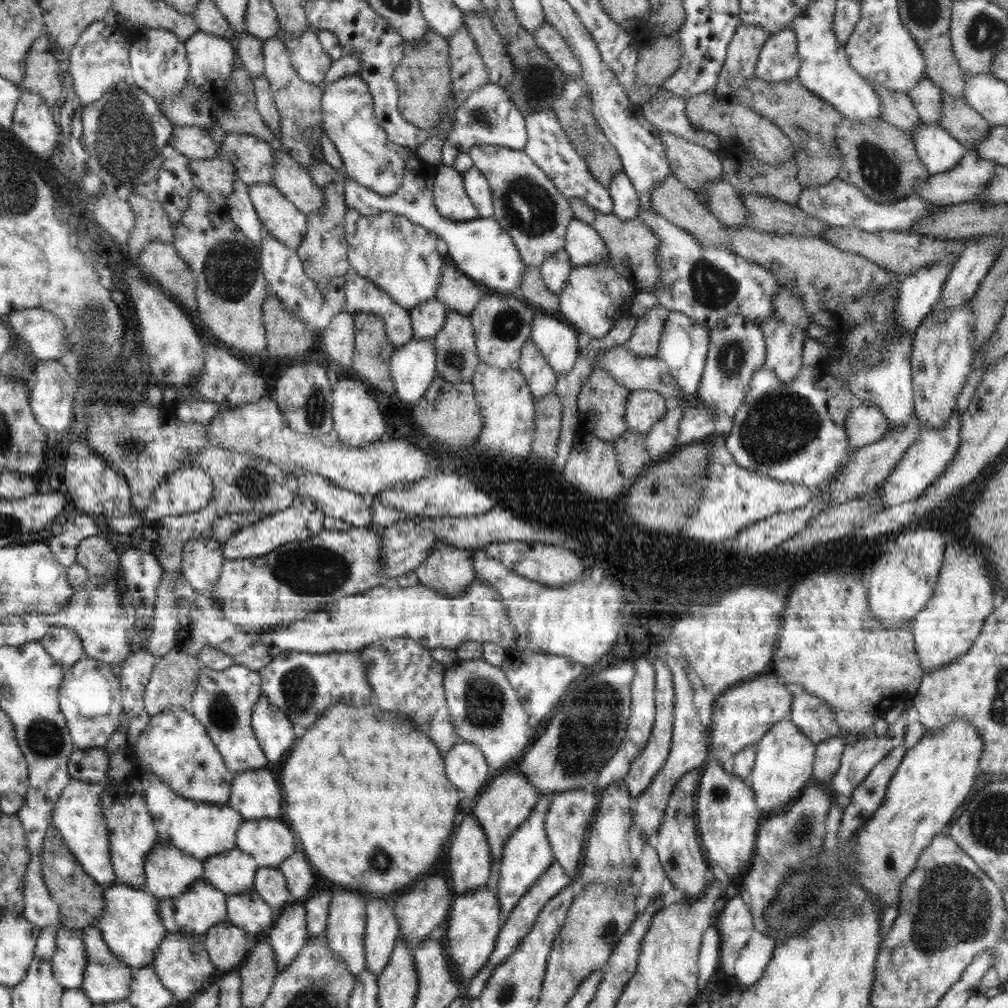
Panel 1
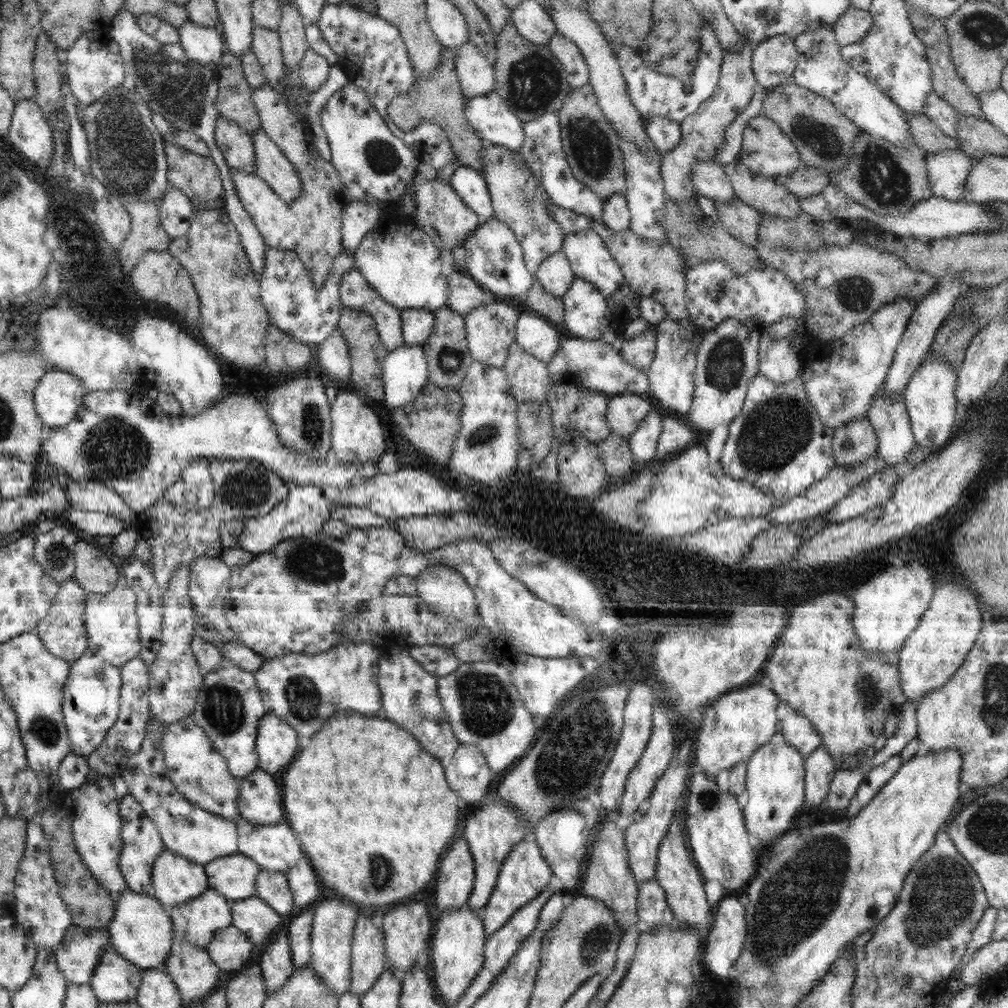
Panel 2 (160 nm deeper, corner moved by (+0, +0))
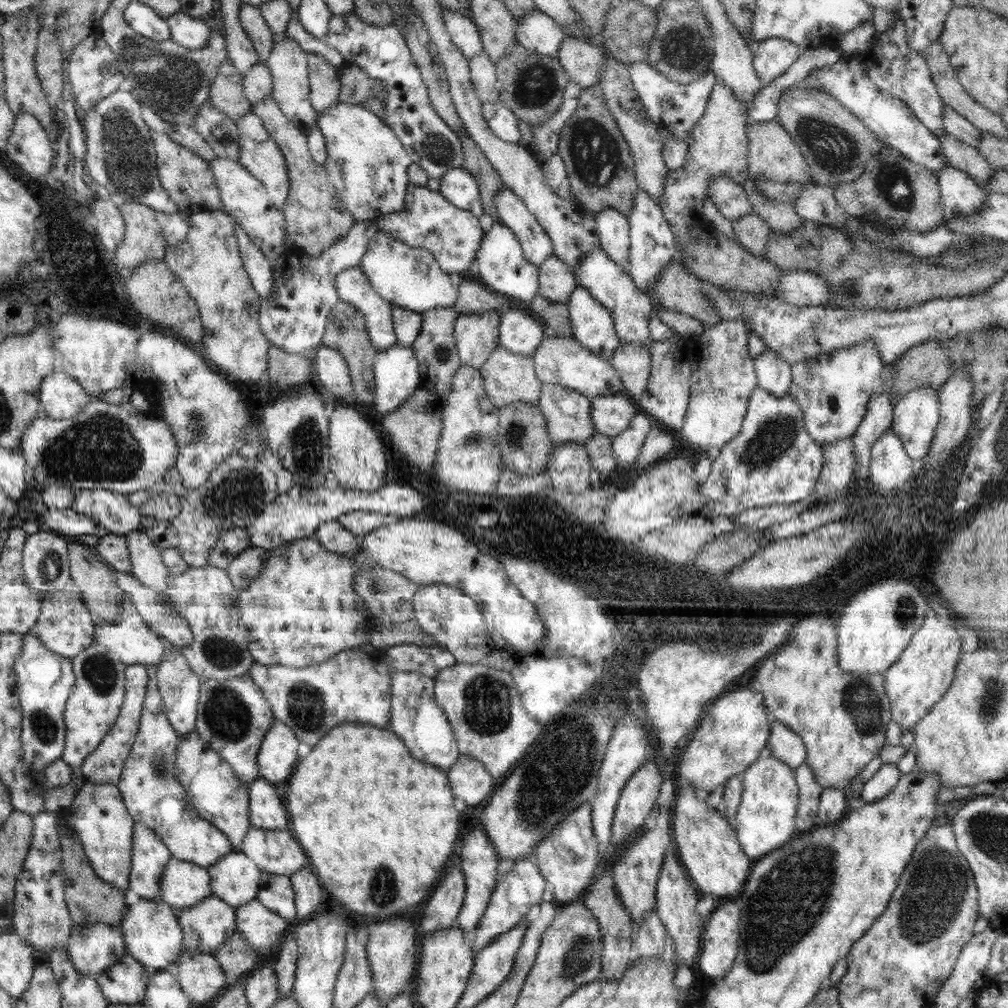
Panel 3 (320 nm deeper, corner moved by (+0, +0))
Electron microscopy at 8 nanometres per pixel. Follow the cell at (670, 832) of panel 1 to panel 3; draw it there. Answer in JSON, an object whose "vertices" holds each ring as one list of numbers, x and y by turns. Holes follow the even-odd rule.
{"vertices":[[675,851,667,852,664,855,664,862,659,874,655,890,655,911,664,923,666,932,670,934,674,943,674,952,678,965,690,965,692,960,699,954,701,938,703,936,706,919,699,918,695,913,700,892,696,890,687,871,677,858]]}

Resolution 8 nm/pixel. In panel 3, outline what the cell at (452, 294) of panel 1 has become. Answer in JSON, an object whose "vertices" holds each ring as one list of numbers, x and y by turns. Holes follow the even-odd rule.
{"vertices":[[464,280,457,289,458,298,452,308,460,315,504,310,502,298,485,285]]}

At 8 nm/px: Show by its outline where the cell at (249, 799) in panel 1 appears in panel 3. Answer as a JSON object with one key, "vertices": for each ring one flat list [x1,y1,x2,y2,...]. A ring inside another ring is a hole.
{"vertices":[[259,776,247,786,249,792,250,825,266,830,287,829,288,812,276,787]]}

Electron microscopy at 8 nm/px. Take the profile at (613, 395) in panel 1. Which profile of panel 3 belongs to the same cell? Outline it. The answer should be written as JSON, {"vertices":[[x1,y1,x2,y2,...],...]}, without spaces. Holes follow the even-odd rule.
{"vertices":[[543,383,536,403,554,444,584,443,597,432,591,419,591,399,571,388]]}

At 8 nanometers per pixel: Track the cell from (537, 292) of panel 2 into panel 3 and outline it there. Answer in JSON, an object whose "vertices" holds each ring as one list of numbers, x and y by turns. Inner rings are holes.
{"vertices":[[540,293,528,302,528,310,532,314,538,314,544,330,551,336,572,337,569,308,566,303,549,301]]}

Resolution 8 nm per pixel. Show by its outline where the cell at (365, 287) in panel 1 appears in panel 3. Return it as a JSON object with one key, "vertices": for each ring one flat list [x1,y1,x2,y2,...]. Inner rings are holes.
{"vertices":[[359,266,337,272,335,287,340,300,355,306,364,317,368,336,376,351,397,344,392,320,392,307,372,287]]}

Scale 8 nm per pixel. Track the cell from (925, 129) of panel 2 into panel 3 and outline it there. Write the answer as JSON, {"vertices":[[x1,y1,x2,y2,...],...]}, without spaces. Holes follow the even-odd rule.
{"vertices":[[938,135,947,164,967,172,983,189,995,171,976,147,960,142,951,135]]}

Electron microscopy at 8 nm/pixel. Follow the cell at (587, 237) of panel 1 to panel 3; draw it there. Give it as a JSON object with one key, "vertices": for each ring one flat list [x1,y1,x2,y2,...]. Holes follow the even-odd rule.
{"vertices":[[598,246,581,256,576,278,577,282,592,295,592,298,610,311,620,343,636,343,644,347,652,347,653,341,650,340,648,323,654,313,653,305,649,296,638,290,632,277,624,271,624,268,616,264]]}

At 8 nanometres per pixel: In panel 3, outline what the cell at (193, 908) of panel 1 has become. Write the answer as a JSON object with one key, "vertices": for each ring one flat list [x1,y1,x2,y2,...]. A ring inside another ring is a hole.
{"vertices":[[212,894,194,906,177,910,183,948,213,954,236,931,235,909]]}

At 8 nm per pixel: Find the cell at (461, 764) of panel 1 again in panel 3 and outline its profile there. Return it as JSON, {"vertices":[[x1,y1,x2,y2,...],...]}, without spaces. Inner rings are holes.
{"vertices":[[464,754,459,755,447,775,455,798,462,798,470,806,480,804,499,783,479,760]]}

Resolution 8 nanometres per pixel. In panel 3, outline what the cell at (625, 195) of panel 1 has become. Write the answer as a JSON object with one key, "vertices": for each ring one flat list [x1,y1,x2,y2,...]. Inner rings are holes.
{"vertices":[[608,208,594,214,594,217,599,247,626,271,631,245,628,217]]}

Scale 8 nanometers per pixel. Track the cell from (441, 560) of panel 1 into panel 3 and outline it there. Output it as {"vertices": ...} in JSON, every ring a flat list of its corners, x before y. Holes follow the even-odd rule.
{"vertices":[[441,583,418,585,413,598,414,620,420,630,431,636,438,647,445,648,462,664,478,664,493,648,489,645,489,634,478,605,460,588]]}

